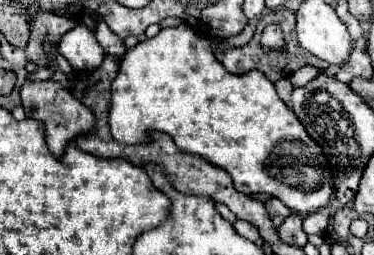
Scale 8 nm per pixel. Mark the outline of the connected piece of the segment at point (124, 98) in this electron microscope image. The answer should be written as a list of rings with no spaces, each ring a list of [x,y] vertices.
[[[189,25],[161,29],[155,37],[137,43],[123,55],[119,75],[111,85],[107,119],[111,135],[119,143],[143,143],[143,131],[163,131],[173,137],[181,151],[199,155],[225,169],[241,193],[267,193],[299,215],[309,215],[327,207],[335,195],[329,165],[319,165],[319,145],[307,135],[287,103],[279,99],[275,85],[259,71],[247,71],[241,75],[227,73],[213,55],[209,39]]]

